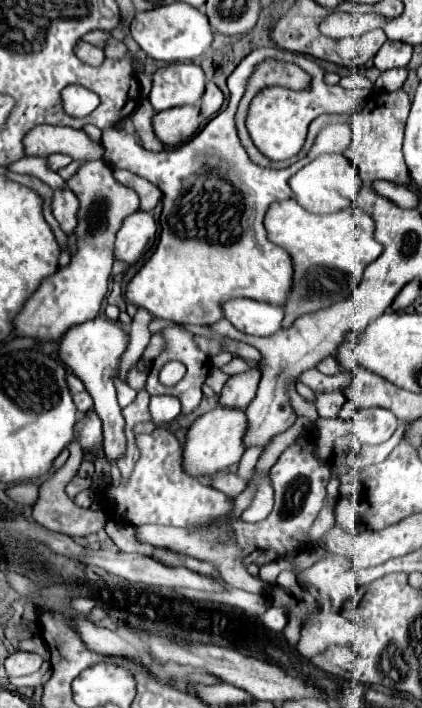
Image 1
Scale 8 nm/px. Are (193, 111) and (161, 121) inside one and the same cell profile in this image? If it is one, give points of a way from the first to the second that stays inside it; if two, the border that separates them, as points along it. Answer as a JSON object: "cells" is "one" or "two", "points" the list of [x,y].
{"cells":"one","points":[[177,115]]}

